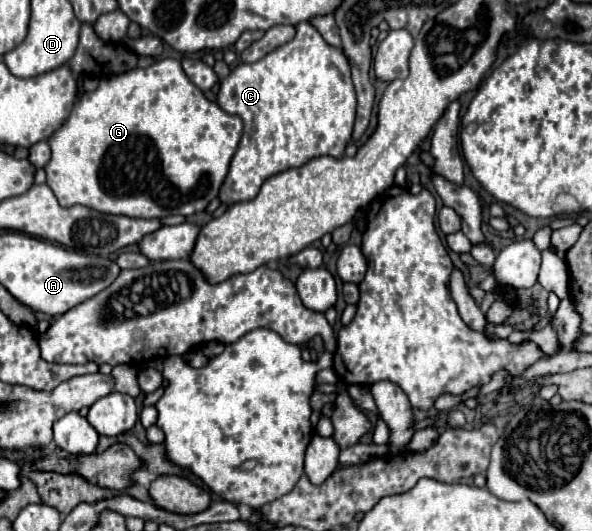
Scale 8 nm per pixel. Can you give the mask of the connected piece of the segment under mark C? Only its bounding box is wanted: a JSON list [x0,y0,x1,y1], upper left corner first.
[217,21,355,205]

